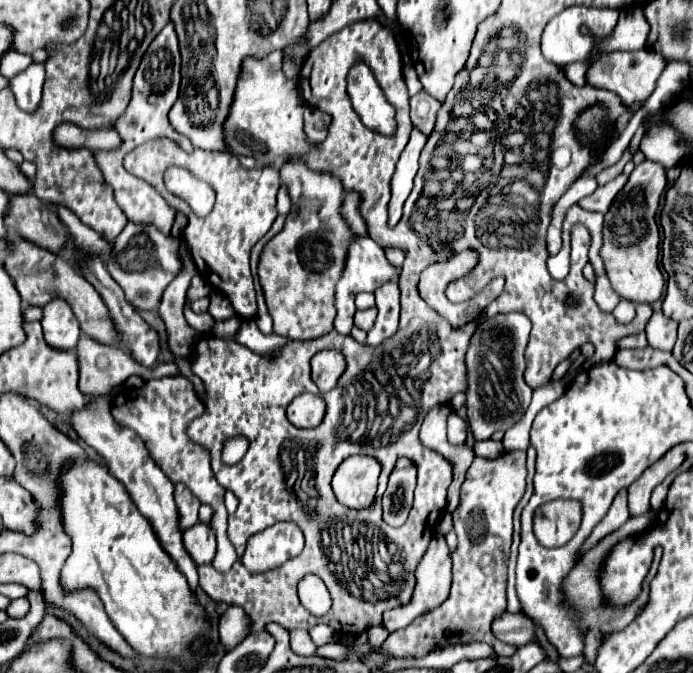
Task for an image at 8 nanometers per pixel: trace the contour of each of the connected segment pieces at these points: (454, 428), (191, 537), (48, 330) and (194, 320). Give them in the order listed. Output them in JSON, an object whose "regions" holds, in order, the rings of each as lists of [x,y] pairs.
{"regions":[[[[451,411],[447,417],[447,437],[455,445],[463,443],[467,437],[467,421],[463,417],[459,417],[455,411]]],[[[195,523],[193,527],[189,527],[183,533],[183,541],[185,541],[185,549],[193,555],[193,561],[197,565],[213,561],[217,541],[215,541],[215,533],[207,523]]],[[[53,299],[43,307],[43,333],[51,347],[73,349],[81,337],[81,327],[71,311],[71,305],[65,299]]],[[[185,305],[185,319],[187,319],[187,323],[189,323],[195,331],[199,331],[199,333],[211,331],[211,327],[213,327],[213,323],[215,323],[213,317],[211,317],[209,313],[201,313],[201,315],[197,315],[197,313],[191,311],[189,305]]]]}

